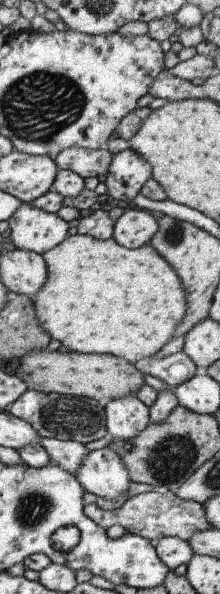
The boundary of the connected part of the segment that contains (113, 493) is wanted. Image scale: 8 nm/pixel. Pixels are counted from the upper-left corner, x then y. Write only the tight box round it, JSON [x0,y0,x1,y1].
[75,447,131,499]

